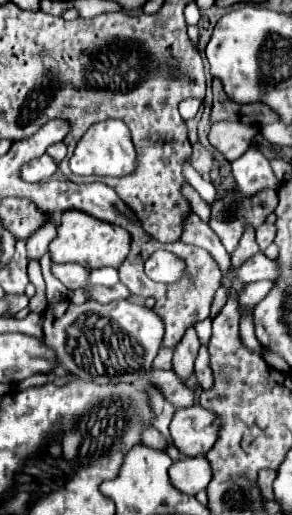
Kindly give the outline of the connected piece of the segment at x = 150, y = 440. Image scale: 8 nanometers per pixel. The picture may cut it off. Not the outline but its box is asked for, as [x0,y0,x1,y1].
[142,426,166,450]

